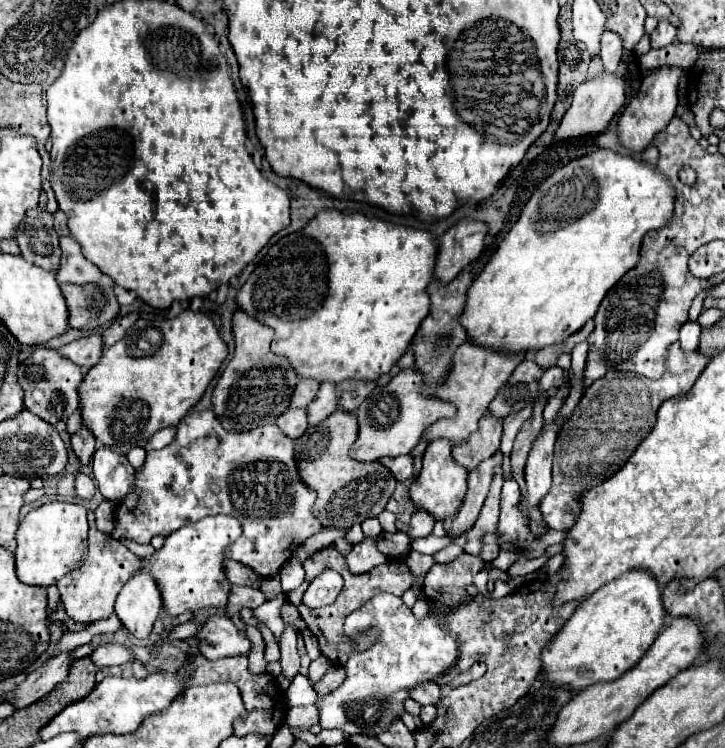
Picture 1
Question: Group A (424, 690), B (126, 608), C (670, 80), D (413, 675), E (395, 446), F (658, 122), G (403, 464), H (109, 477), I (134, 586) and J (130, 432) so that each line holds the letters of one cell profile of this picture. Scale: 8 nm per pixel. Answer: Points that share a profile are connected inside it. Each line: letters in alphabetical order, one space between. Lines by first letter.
A
B I
C F
D
E
G
H
J

